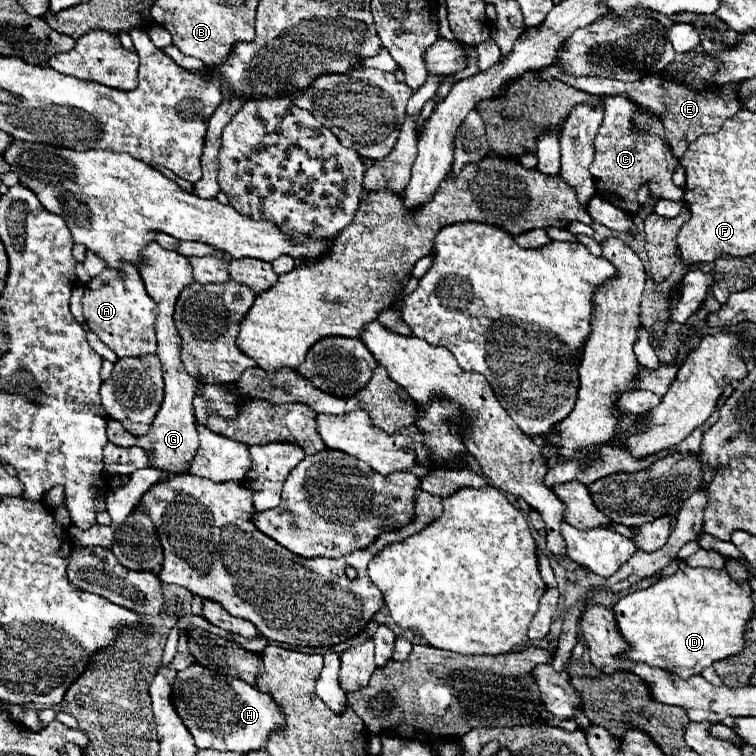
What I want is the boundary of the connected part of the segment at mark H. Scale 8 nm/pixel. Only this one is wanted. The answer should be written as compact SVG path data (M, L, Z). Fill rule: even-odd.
M191 664L179 672L175 682L175 708L183 724L195 738L197 748L213 748L219 752L255 752L265 750L269 734L285 724L283 710L275 700L255 686L239 678L211 672L201 664Z

